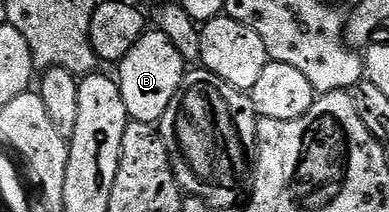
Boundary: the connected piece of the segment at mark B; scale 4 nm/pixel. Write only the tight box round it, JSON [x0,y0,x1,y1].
[119,31,187,123]

